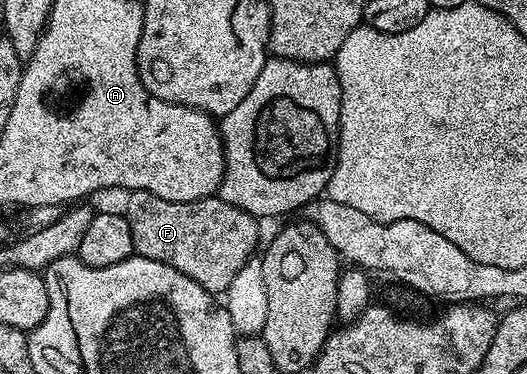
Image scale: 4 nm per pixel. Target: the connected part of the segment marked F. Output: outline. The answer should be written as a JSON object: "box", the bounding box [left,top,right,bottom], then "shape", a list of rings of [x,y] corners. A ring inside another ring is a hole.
{"box":[125,190,260,293],"shape":[[[142,190],[128,196],[125,215],[133,234],[134,255],[181,270],[185,278],[193,278],[209,293],[226,293],[229,282],[260,247],[260,221],[237,206],[229,206],[218,194],[197,202],[169,202]]]}

